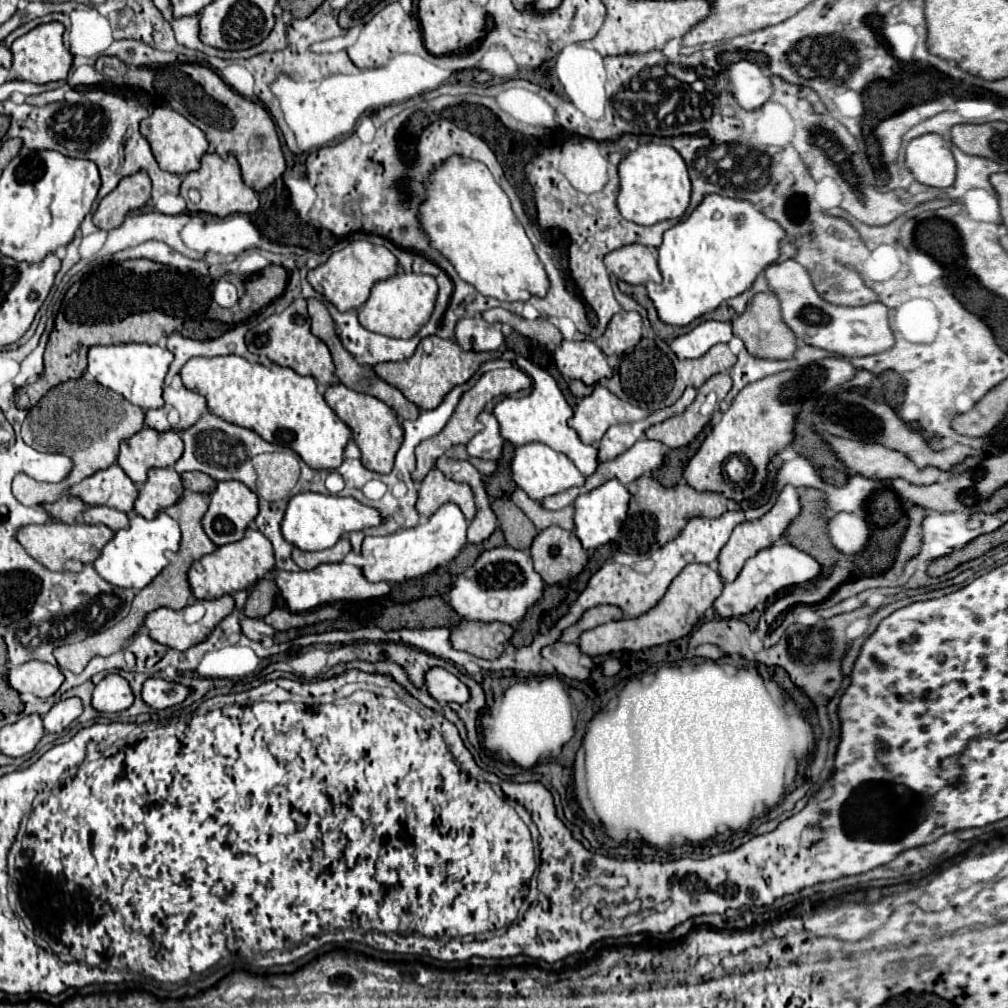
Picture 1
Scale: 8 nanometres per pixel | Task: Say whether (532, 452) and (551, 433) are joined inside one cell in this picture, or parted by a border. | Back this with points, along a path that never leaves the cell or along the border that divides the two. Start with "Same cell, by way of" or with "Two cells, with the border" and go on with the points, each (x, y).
Two cells, with the border (516, 446), (536, 442), (548, 445), (551, 449), (567, 455), (586, 478)

